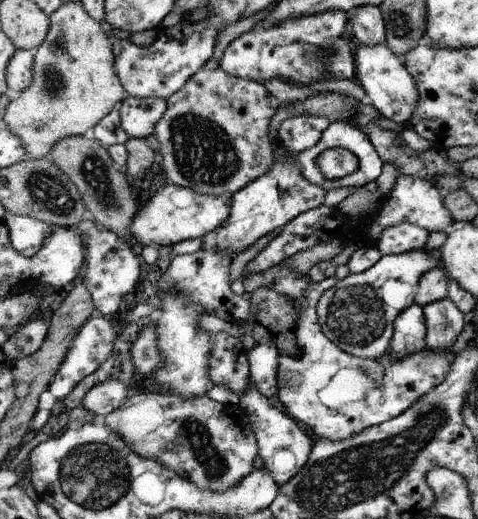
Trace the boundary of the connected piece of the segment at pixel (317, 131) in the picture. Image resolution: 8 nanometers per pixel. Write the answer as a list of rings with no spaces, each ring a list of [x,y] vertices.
[[[303,115],[288,118],[278,130],[278,144],[290,153],[298,154],[315,147],[329,127],[331,120],[328,117]]]

